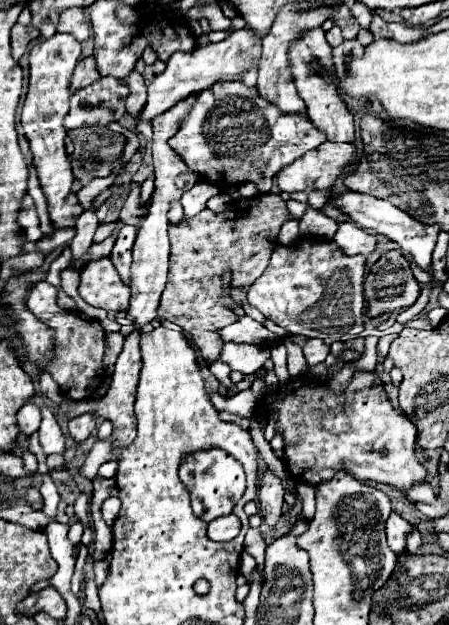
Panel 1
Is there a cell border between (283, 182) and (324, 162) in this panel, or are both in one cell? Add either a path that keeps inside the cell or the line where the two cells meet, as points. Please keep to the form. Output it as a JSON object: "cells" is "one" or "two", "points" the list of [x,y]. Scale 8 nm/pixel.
{"cells":"one","points":[[304,171]]}

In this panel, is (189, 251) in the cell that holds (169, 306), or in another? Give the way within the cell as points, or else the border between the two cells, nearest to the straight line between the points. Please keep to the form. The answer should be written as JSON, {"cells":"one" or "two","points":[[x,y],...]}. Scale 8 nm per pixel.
{"cells":"one","points":[[178,285]]}

